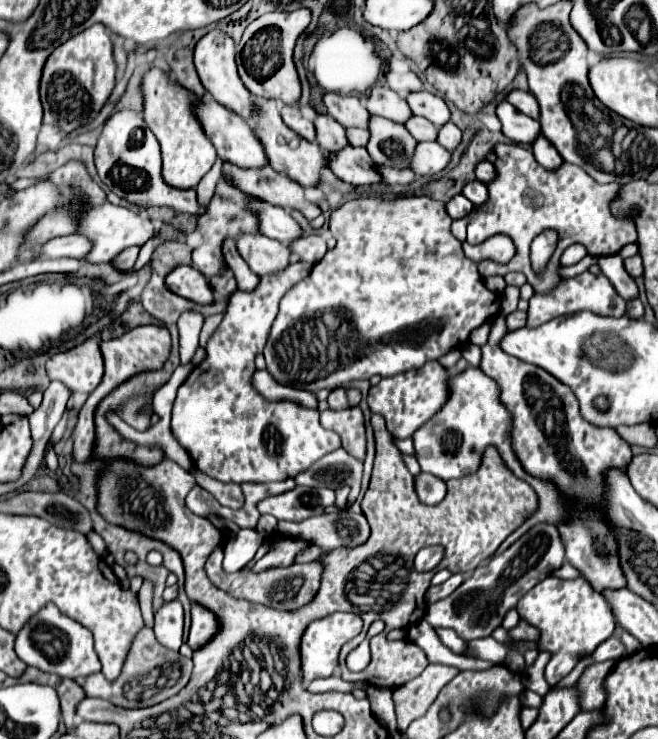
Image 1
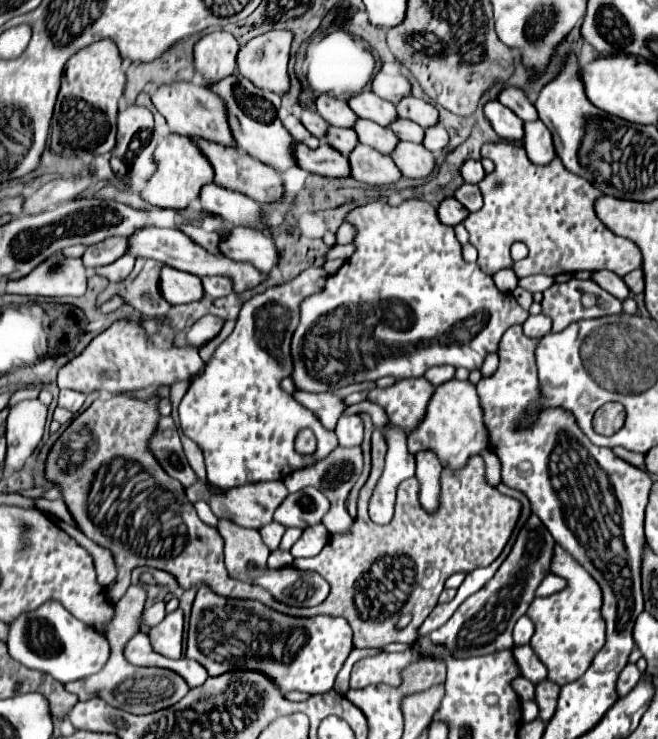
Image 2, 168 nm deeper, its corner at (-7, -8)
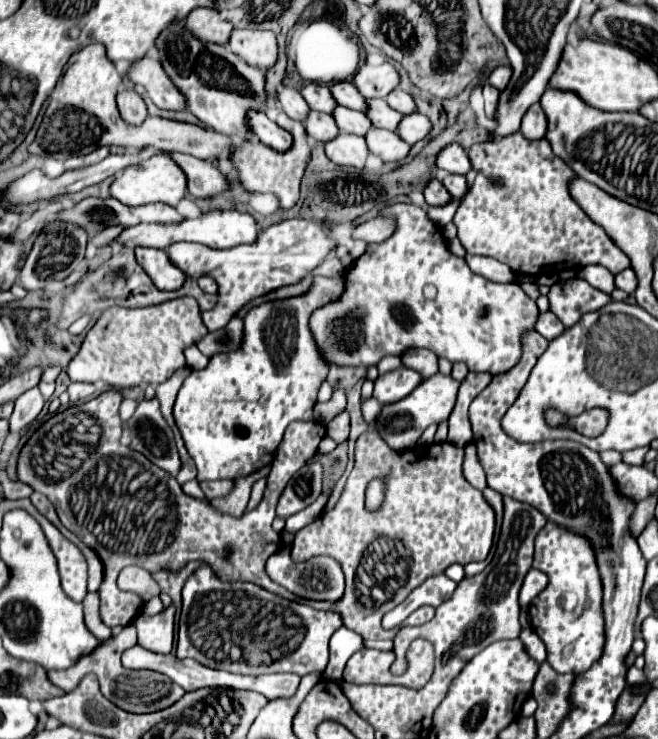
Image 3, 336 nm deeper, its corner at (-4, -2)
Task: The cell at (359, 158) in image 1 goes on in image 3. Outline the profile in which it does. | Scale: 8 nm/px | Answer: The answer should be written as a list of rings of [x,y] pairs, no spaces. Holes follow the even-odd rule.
[[[250,113],[250,129],[264,145],[274,151],[284,153],[292,147],[292,135],[286,129],[278,127],[274,121],[270,121],[264,113]]]

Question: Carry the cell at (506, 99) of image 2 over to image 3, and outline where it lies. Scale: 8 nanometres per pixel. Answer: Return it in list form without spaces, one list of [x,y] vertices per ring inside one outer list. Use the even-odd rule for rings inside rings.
[[[506,65],[506,67],[498,67],[498,69],[494,69],[494,71],[492,71],[492,75],[490,75],[488,83],[490,83],[492,87],[496,87],[498,91],[502,91],[502,89],[506,89],[506,85],[508,85],[510,77],[512,77],[512,69],[510,69],[508,65]]]

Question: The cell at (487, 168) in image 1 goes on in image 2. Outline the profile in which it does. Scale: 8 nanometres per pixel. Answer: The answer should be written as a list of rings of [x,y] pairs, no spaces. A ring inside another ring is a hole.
[[[473,159],[465,161],[459,167],[459,171],[461,171],[461,177],[463,177],[465,183],[479,183],[485,177],[485,171],[483,171],[481,161],[473,161]]]

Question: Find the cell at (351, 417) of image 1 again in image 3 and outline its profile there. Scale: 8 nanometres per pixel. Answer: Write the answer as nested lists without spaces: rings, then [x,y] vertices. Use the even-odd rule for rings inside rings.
[[[344,411],[340,413],[328,427],[326,427],[326,433],[330,433],[332,437],[338,437],[338,443],[346,441],[348,435],[350,435],[350,415]]]

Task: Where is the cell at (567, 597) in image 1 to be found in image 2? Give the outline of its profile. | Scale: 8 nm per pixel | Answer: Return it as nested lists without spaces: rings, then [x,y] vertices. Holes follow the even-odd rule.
[[[557,545],[553,549],[551,573],[563,577],[567,587],[555,595],[533,599],[527,615],[535,623],[535,635],[531,637],[531,647],[549,671],[549,679],[557,685],[567,685],[577,681],[591,665],[593,657],[605,645],[605,621],[601,617],[601,587],[597,581]]]

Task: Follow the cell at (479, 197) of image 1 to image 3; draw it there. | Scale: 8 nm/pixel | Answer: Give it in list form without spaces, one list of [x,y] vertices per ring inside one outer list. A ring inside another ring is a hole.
[[[446,175],[442,179],[442,185],[448,189],[448,193],[454,199],[462,199],[468,193],[468,183],[466,183],[464,175]]]

